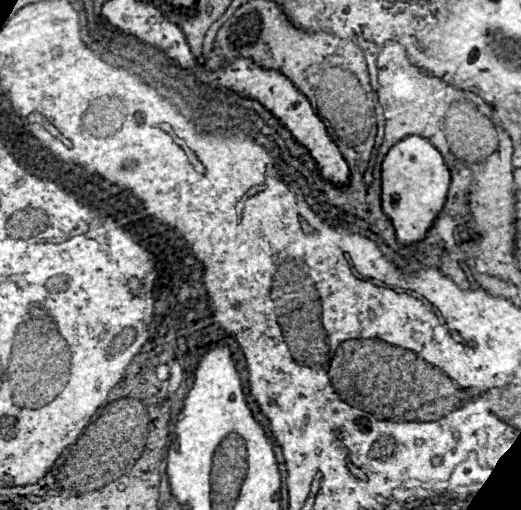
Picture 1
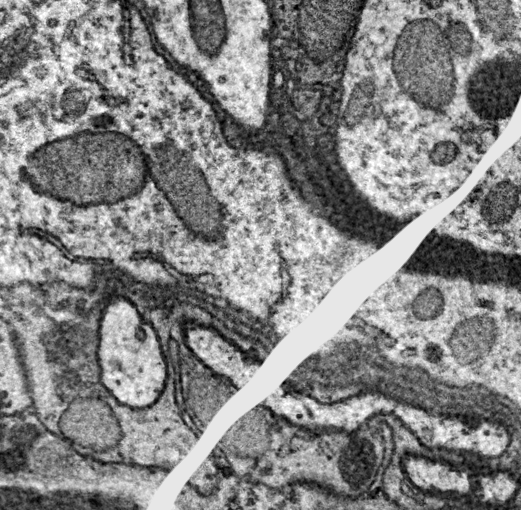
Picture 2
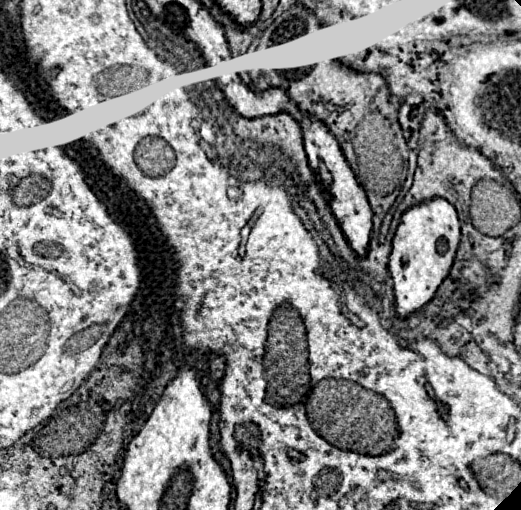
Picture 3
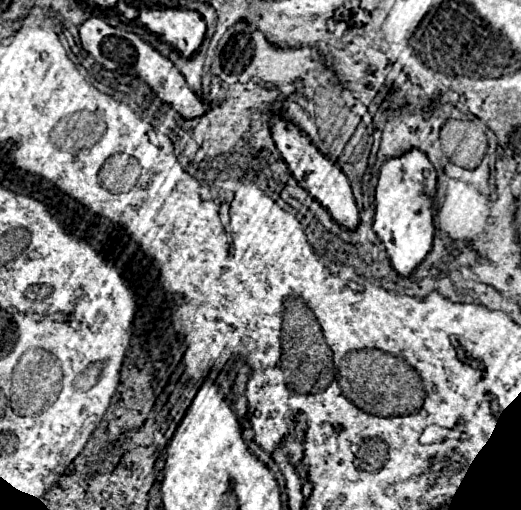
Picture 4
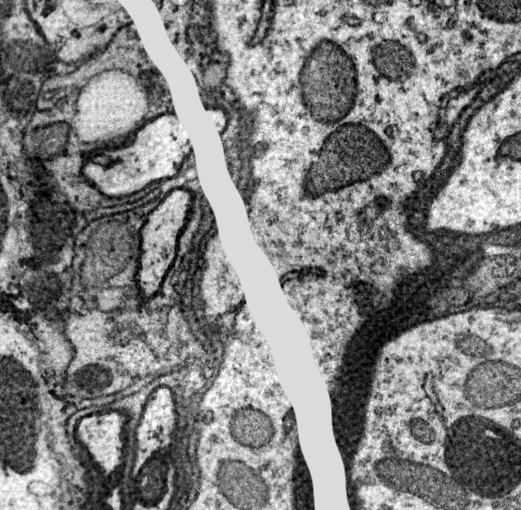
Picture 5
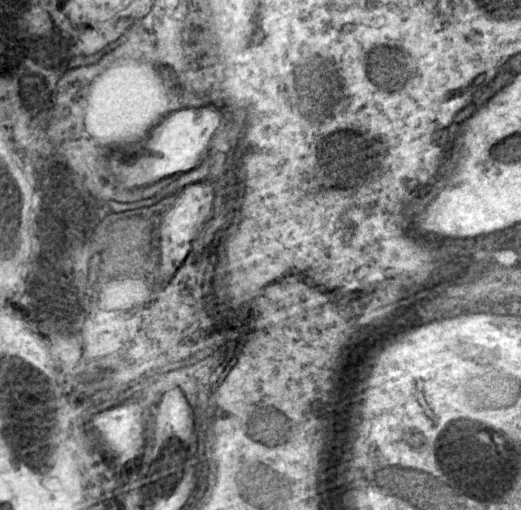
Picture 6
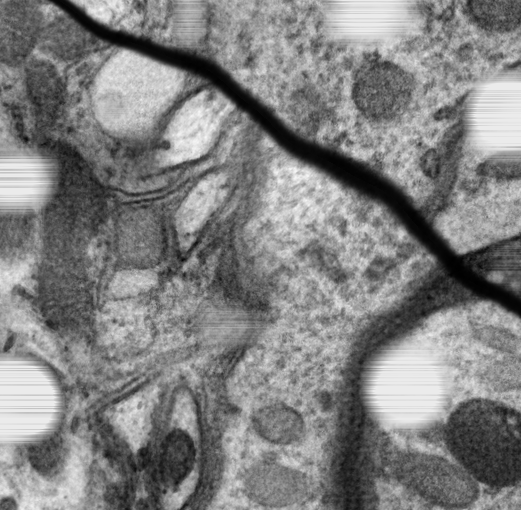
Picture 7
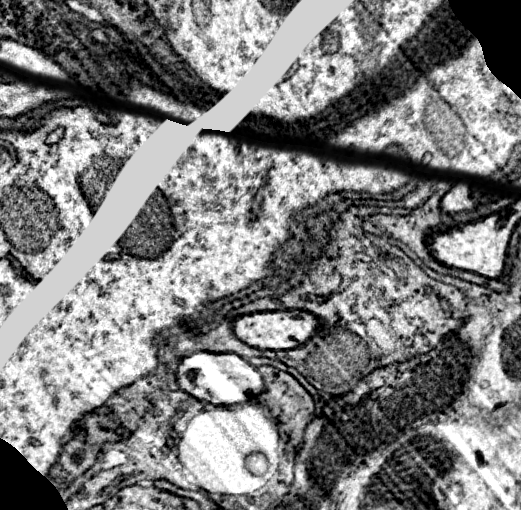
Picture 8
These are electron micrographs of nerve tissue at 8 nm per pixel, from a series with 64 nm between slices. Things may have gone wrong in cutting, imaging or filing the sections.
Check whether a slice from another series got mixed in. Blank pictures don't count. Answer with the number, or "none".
none

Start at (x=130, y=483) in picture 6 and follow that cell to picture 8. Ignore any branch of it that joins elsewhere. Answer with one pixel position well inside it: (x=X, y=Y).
(x=482, y=246)

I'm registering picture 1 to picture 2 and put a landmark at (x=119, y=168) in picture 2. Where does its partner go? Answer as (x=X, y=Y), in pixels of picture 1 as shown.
(x=357, y=371)

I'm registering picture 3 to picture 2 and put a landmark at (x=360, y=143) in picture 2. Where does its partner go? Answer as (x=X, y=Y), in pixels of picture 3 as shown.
(x=118, y=296)

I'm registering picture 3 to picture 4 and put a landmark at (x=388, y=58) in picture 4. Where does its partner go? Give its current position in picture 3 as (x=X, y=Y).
(x=437, y=107)

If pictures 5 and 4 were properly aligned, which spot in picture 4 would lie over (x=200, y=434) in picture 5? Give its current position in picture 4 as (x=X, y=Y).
(x=135, y=123)

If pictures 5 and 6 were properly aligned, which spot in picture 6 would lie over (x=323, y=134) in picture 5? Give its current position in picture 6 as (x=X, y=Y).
(x=309, y=139)

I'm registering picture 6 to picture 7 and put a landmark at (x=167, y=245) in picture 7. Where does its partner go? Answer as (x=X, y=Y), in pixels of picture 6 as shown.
(x=162, y=253)

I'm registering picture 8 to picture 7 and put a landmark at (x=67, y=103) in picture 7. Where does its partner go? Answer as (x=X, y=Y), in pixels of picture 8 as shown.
(x=275, y=500)

